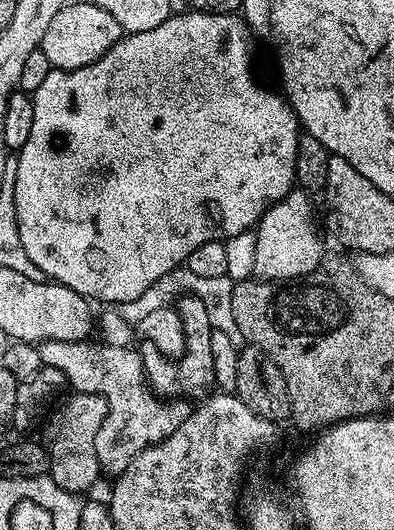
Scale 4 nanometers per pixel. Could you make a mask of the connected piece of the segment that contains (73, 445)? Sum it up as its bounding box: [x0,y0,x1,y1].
[44,392,107,496]

